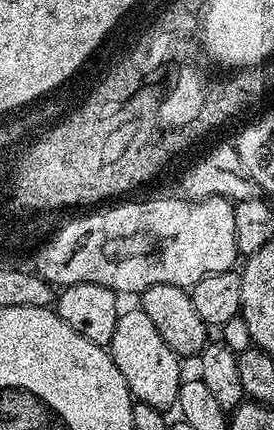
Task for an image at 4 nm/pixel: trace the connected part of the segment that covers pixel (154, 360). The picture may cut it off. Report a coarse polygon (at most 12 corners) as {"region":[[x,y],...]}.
{"region":[[141,308],[123,309],[108,347],[131,398],[178,401],[178,355]]}

